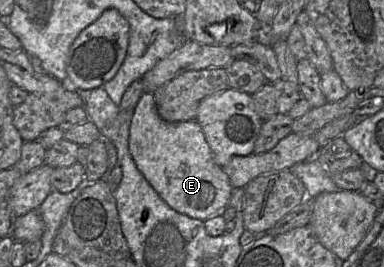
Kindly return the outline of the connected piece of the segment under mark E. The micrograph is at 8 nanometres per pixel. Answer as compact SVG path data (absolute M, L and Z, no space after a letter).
M143 93L134 109L129 127L129 152L143 177L175 211L205 221L221 216L228 206L233 187L222 167L214 162L200 125L196 121L168 122L161 119L152 93Z

